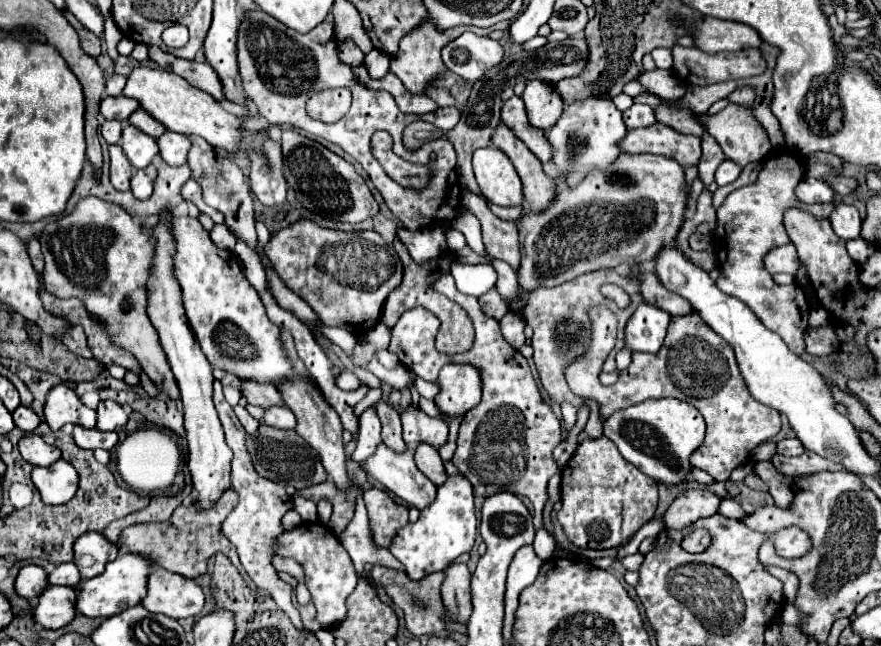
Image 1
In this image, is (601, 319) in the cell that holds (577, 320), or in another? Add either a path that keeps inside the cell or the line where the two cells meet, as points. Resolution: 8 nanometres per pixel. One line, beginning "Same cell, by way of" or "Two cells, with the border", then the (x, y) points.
Two cells, with the border (586, 348), (590, 342), (592, 329), (588, 310), (592, 306), (600, 304), (610, 307), (617, 316), (616, 343)

